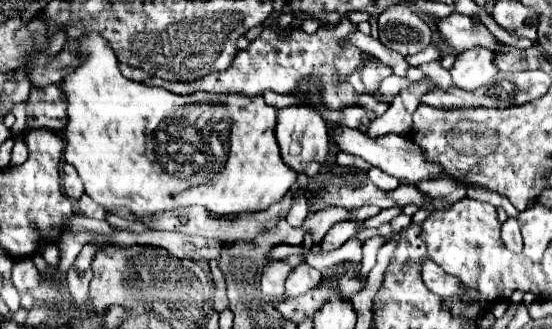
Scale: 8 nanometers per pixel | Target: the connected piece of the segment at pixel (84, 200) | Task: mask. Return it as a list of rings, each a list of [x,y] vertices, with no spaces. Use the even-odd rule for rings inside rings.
[[[84,193],[80,199],[78,199],[78,211],[86,217],[94,217],[94,219],[104,219],[106,211],[100,209],[100,205],[94,205],[94,201]]]

